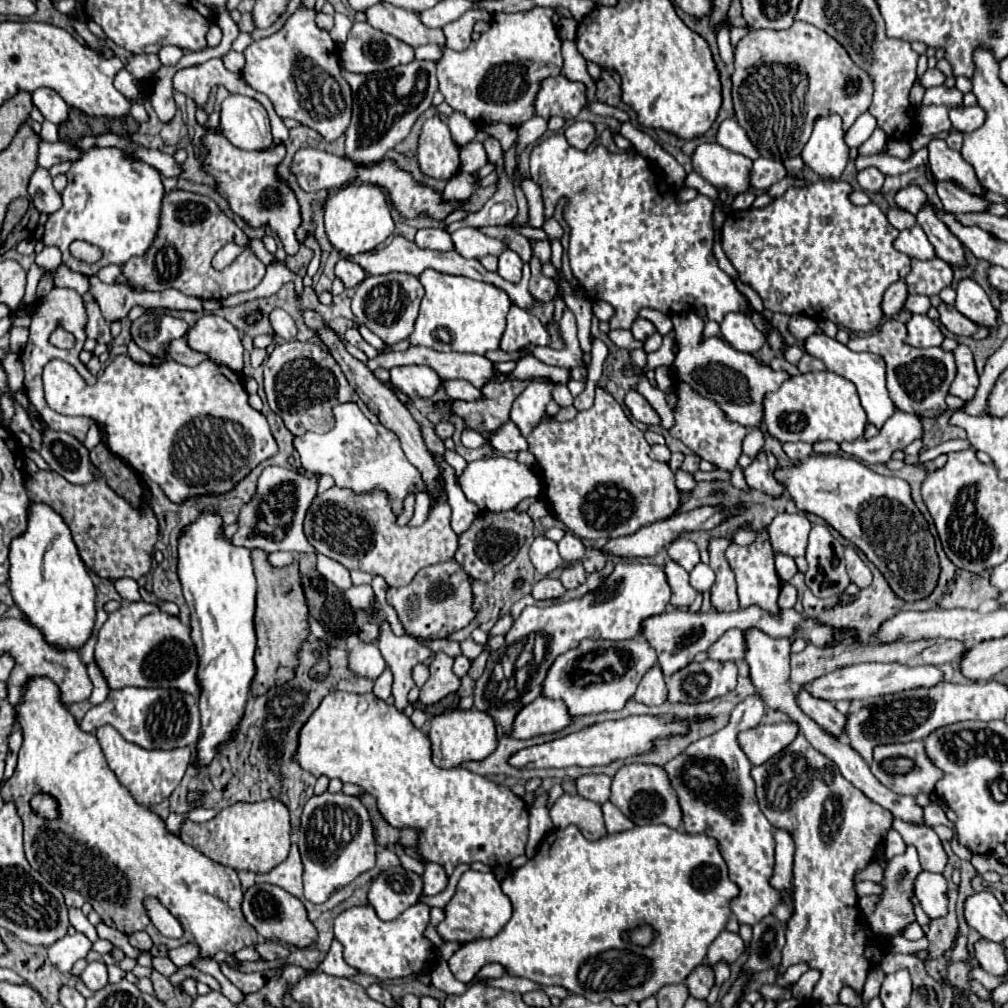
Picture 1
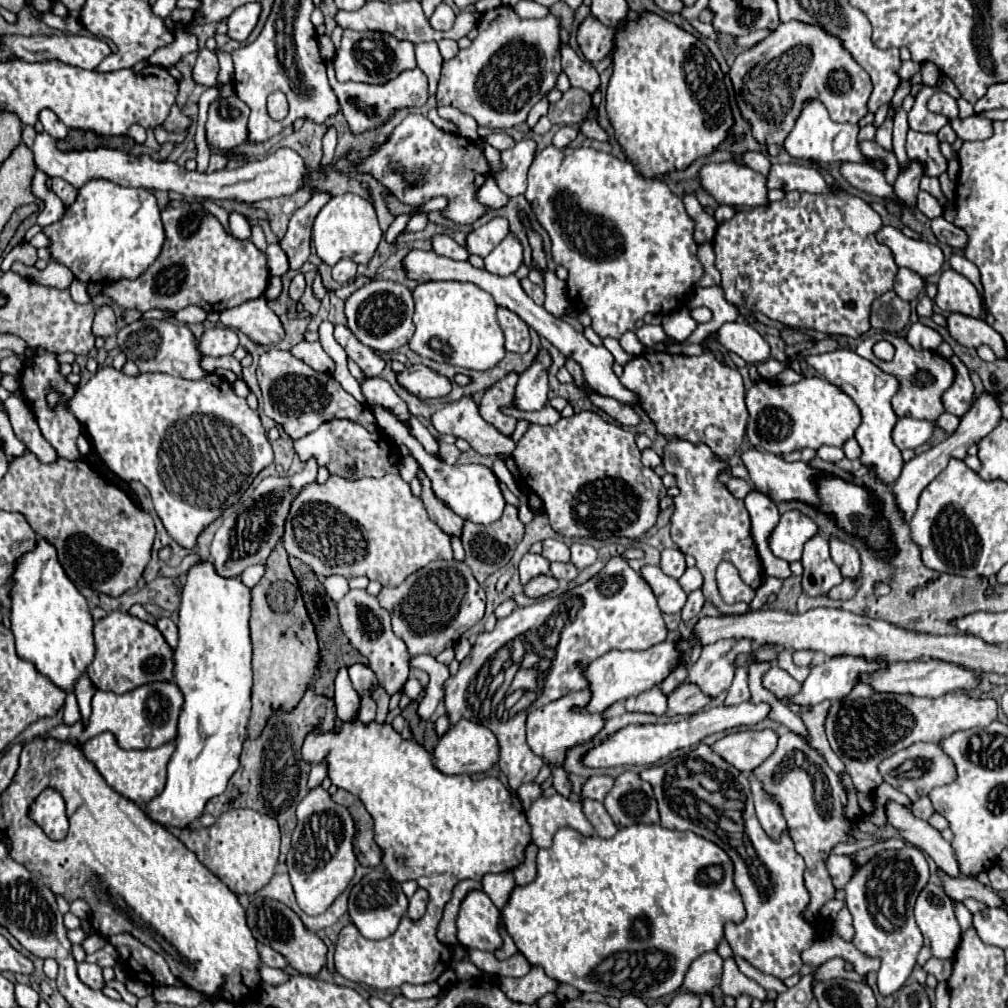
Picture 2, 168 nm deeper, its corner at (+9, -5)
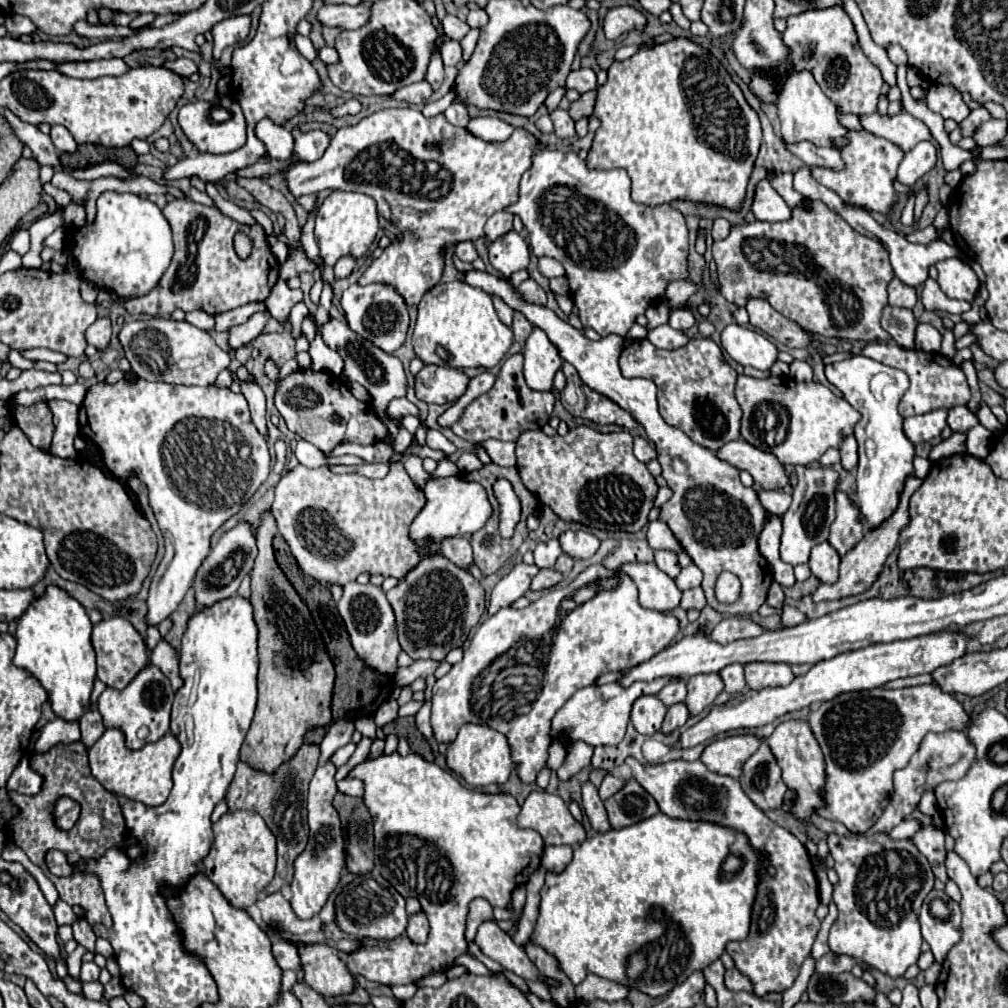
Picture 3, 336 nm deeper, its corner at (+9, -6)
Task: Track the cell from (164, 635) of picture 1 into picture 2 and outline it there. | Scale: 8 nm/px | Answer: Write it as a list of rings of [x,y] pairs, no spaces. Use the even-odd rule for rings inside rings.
[[[112,611],[94,623],[96,655],[86,673],[100,691],[128,693],[140,685],[156,681],[172,681],[174,677],[174,649],[166,643],[156,625],[150,625],[130,613]]]

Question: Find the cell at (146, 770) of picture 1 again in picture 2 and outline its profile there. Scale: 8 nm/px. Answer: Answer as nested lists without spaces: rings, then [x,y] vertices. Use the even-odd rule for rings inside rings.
[[[100,733],[92,739],[88,739],[82,745],[84,755],[96,765],[96,769],[100,771],[100,775],[104,777],[104,781],[116,789],[120,795],[124,795],[126,799],[134,801],[136,805],[144,805],[148,801],[152,801],[154,797],[158,797],[164,791],[166,785],[166,765],[174,753],[174,743],[166,743],[162,747],[156,749],[142,749],[142,751],[126,751],[122,747],[118,747],[116,739],[112,733]]]

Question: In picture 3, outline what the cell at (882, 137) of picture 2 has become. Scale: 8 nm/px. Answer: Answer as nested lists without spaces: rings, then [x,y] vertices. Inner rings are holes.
[[[924,140],[918,143],[904,156],[898,168],[898,182],[902,182],[904,186],[912,186],[918,178],[922,178],[936,166],[936,160],[938,160],[938,148],[934,142]]]

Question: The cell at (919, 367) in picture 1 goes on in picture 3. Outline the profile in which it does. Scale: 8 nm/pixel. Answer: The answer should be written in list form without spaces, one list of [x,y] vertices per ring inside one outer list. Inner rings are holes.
[[[870,342],[862,354],[876,362],[886,364],[886,366],[904,370],[910,376],[910,388],[900,400],[900,414],[904,418],[916,416],[916,414],[926,414],[926,412],[932,412],[938,408],[954,408],[954,406],[966,404],[970,400],[970,388],[968,388],[964,372],[960,370],[960,366],[956,366],[942,354],[906,350],[906,348],[898,348],[898,344],[894,344],[894,342]]]

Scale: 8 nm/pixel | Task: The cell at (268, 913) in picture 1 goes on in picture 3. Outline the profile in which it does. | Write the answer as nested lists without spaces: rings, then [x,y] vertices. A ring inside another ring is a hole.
[[[304,944],[300,946],[302,966],[306,970],[306,984],[314,988],[318,994],[344,996],[350,994],[356,986],[354,974],[348,970],[346,962],[342,962],[336,948],[328,944]]]

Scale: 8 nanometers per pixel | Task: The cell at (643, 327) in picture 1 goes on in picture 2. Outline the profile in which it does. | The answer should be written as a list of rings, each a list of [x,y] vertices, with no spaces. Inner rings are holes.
[[[644,325],[640,329],[634,331],[636,337],[640,339],[640,343],[644,347],[650,347],[650,345],[656,345],[656,343],[662,343],[666,339],[666,333],[662,331],[660,325]]]

